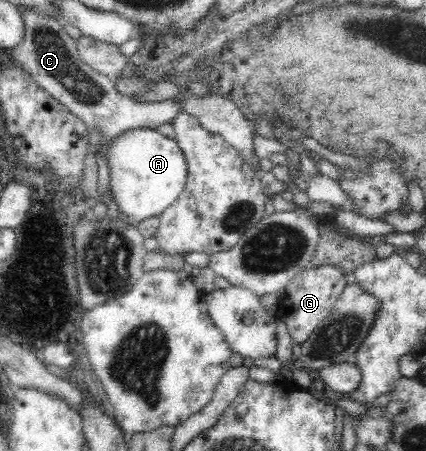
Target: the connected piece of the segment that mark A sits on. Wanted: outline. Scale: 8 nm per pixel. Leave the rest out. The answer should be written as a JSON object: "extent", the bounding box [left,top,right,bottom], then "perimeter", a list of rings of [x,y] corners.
{"extent":[107,129,187,222],"perimeter":[[[133,129],[120,133],[109,140],[107,166],[110,190],[107,199],[115,199],[121,209],[120,215],[127,215],[139,222],[160,216],[173,205],[185,187],[187,162],[175,140],[163,136],[153,129]]]}

